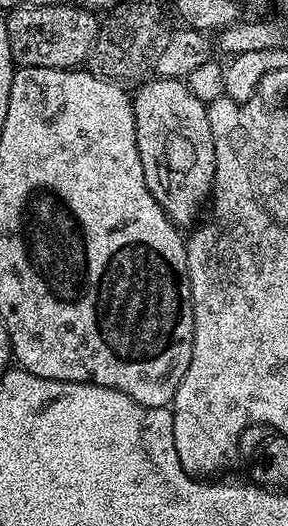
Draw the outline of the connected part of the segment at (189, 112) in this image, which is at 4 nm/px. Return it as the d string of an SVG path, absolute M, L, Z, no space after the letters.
M156 76L137 90L140 91L134 94L132 107L146 188L150 188L154 200L158 200L177 228L191 227L201 217L200 209L203 206L205 209L209 201L216 171L207 105L190 92L187 81L178 78Z

